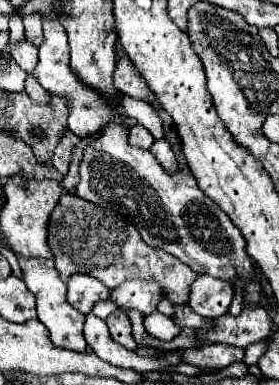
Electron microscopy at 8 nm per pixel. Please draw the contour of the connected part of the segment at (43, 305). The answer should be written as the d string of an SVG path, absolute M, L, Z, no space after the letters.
M16 256L16 258L22 268L22 278L24 278L26 286L36 294L38 320L48 328L50 340L60 348L84 352L86 350L86 340L82 336L84 314L68 304L68 300L64 296L64 282L54 268L54 260L50 260L50 258L48 260L46 258L22 258L22 256Z

